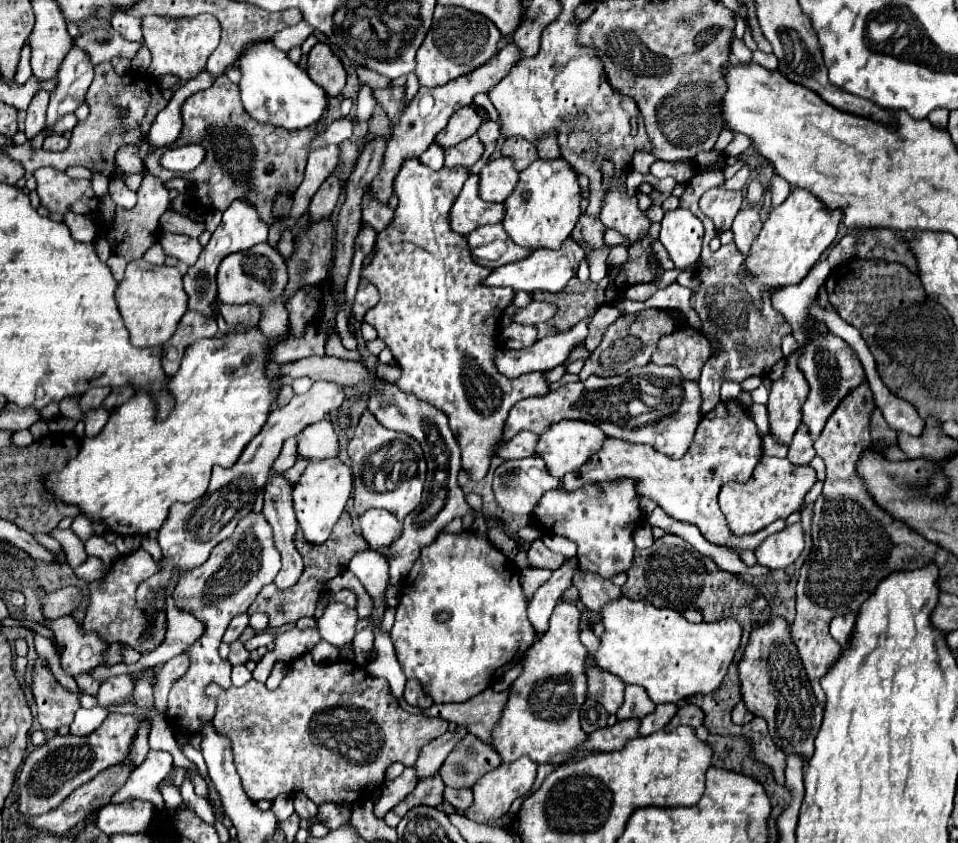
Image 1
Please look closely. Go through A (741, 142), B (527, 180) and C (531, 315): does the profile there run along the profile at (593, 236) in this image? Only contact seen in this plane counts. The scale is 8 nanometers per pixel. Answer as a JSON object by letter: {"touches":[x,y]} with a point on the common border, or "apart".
{"A":"apart","B":{"touches":[575,225]},"C":"apart"}

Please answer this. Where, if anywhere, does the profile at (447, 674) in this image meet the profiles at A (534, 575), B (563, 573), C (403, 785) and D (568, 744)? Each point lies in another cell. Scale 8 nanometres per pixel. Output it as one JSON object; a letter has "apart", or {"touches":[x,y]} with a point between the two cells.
{"A":{"touches":[521,586]},"B":{"touches":[529,619]},"C":"apart","D":{"touches":[526,652]}}

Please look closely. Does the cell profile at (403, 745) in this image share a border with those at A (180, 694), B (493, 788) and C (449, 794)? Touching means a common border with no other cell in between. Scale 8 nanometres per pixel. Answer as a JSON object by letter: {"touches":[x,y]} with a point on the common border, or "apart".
{"A":{"touches":[212,699]},"B":"apart","C":"apart"}

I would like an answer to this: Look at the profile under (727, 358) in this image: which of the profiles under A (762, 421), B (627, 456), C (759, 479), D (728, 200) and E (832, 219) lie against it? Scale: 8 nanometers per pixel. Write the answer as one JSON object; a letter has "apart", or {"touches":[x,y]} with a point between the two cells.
{"A":"apart","B":{"touches":[712,408]},"C":"apart","D":{"touches":[702,211]},"E":{"touches":[749,293]}}

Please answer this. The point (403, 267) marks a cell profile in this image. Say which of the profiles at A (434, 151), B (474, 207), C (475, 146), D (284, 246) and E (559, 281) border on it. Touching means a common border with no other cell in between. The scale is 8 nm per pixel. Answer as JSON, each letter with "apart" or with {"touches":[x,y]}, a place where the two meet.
{"A":{"touches":[429,165]},"B":{"touches":[452,206]},"C":{"touches":[456,166]},"D":"apart","E":{"touches":[496,286]}}

